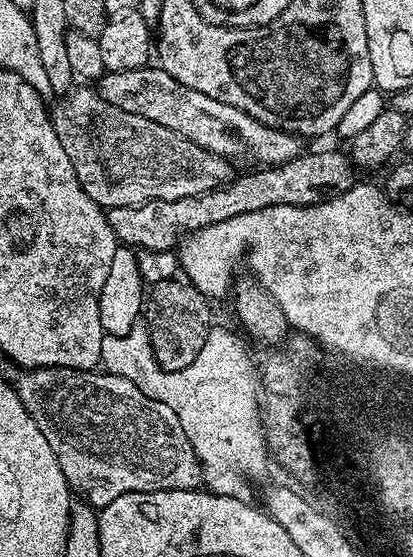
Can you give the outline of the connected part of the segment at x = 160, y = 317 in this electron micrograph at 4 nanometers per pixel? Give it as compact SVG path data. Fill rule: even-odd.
M187 279L160 280L151 285L152 303L142 309L142 320L148 329L148 337L152 343L152 353L160 366L168 372L177 372L194 358L198 358L198 350L208 337L208 329L213 327L212 308L209 297L198 296L198 289Z

